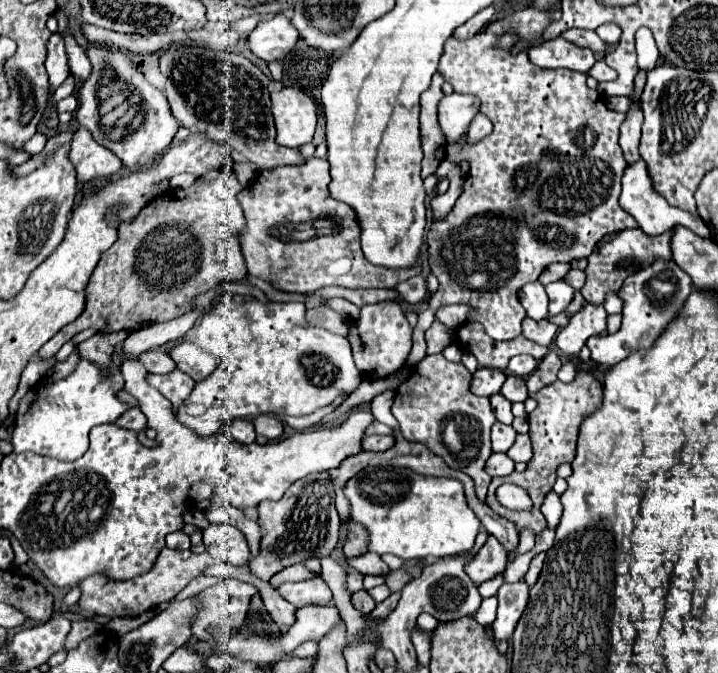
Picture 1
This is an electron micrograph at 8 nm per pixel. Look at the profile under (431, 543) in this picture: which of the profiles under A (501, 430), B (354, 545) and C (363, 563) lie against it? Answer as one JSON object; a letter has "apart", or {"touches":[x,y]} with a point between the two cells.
{"A":"apart","B":{"touches":[364,531]},"C":{"touches":[372,552]}}

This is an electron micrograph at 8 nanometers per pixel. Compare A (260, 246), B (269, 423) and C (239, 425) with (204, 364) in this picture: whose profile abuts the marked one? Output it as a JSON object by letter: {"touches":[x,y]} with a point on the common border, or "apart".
{"A":"apart","B":"apart","C":"apart"}

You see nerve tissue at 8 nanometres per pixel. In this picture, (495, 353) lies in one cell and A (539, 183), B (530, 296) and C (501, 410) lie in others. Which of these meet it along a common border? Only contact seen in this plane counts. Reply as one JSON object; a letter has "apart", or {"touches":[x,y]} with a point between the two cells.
{"A":{"touches":[489,334]},"B":"apart","C":"apart"}

